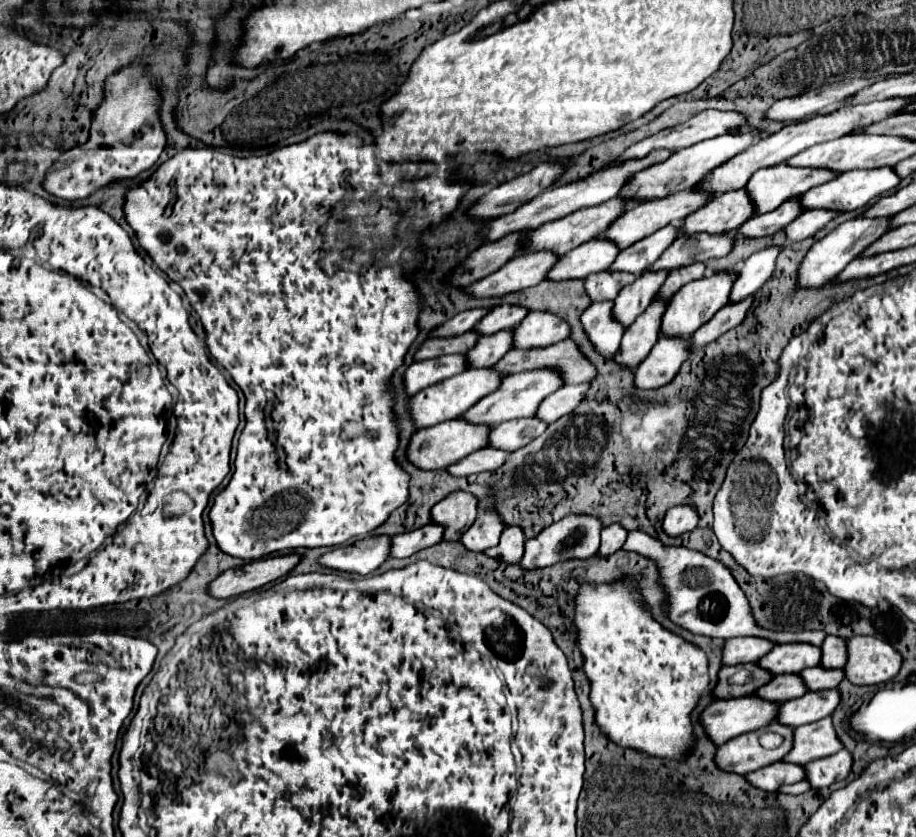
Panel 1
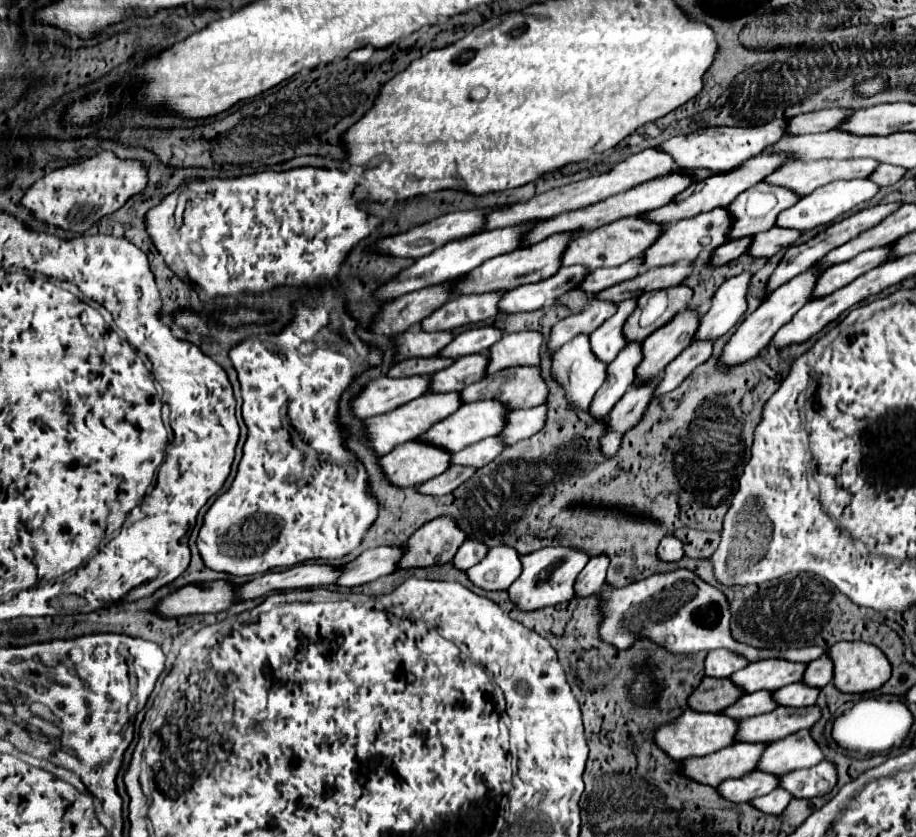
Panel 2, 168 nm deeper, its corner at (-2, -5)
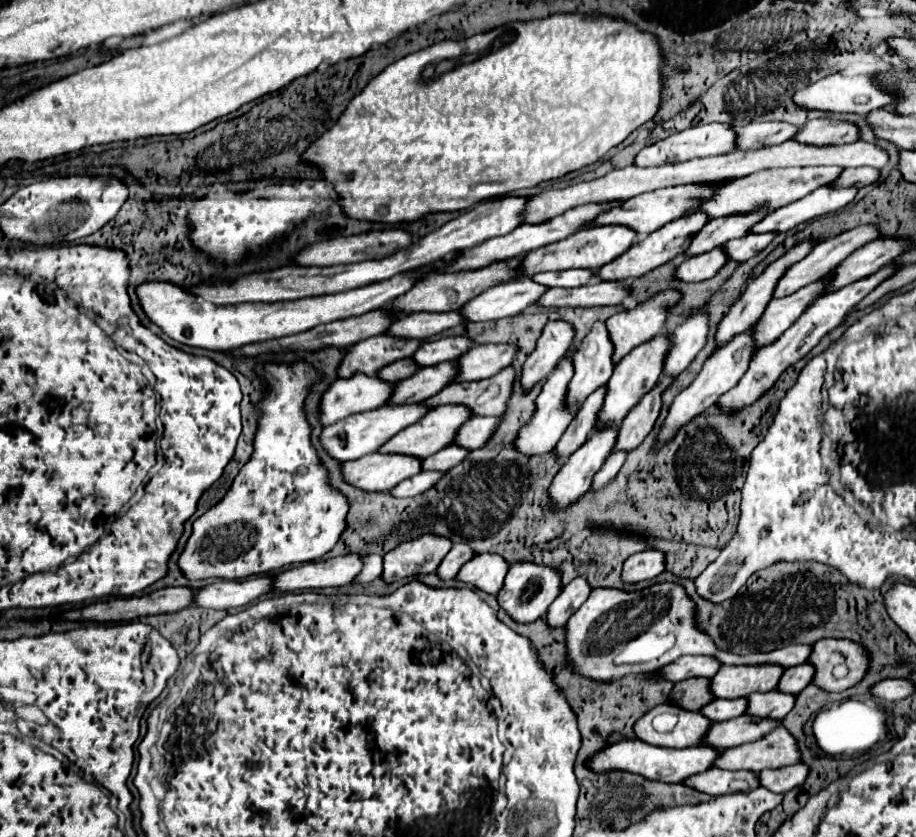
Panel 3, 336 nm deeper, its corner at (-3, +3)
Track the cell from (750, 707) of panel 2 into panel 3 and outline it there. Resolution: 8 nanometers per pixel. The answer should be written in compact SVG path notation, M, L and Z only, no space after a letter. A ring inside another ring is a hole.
M712 699L708 705L704 705L704 709L700 709L700 713L706 719L710 719L712 723L720 723L720 721L728 721L728 719L740 717L744 713L744 705L746 705L746 699L740 699L740 701Z

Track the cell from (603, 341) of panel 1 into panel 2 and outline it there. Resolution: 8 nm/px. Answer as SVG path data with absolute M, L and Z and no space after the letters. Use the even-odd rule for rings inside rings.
M579 333L555 353L555 357L553 357L553 375L559 383L563 383L569 403L577 409L587 409L587 405L593 401L593 395L597 393L597 389L607 379L607 363L601 361L599 357L595 357L595 353L589 345L589 335Z

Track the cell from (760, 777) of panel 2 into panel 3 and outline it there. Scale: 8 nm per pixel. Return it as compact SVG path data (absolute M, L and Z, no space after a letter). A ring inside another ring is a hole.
M708 769L704 773L692 775L684 781L684 785L706 793L706 795L726 795L736 791L736 781L744 783L744 791L756 789L756 773L752 771L722 771L722 769Z

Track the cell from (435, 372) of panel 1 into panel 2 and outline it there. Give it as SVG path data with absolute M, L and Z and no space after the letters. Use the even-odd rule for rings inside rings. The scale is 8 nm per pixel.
M413 375L401 379L381 377L377 381L371 381L361 391L361 395L353 401L353 411L361 419L393 411L399 405L405 405L427 393L429 385L431 377L427 375Z

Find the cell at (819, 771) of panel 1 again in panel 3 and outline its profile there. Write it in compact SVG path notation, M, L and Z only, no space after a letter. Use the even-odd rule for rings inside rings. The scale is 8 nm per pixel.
M804 763L780 767L780 769L764 769L758 773L760 787L766 787L774 793L788 793L790 789L804 783L804 777L808 775L808 767Z

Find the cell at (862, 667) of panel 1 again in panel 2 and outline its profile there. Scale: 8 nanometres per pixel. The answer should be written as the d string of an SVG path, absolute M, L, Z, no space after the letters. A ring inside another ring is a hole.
M839 641L829 653L835 665L833 683L845 693L875 691L891 677L889 659L871 643Z

